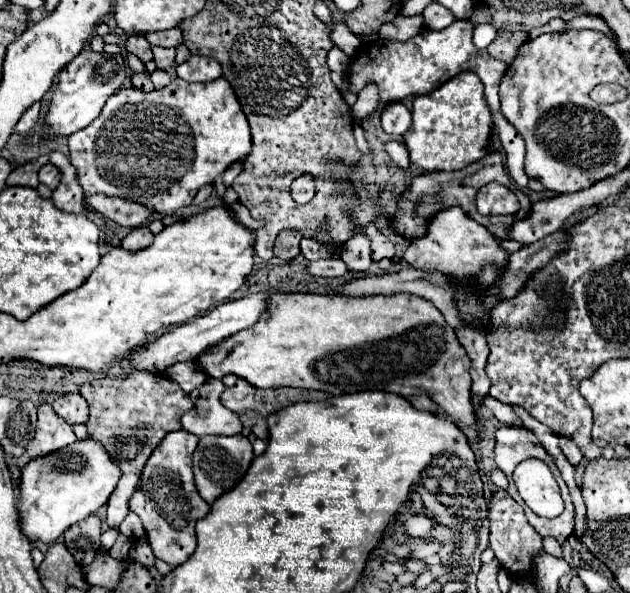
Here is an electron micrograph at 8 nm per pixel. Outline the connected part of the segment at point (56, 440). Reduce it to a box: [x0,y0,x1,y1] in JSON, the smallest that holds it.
[18,405,76,467]

